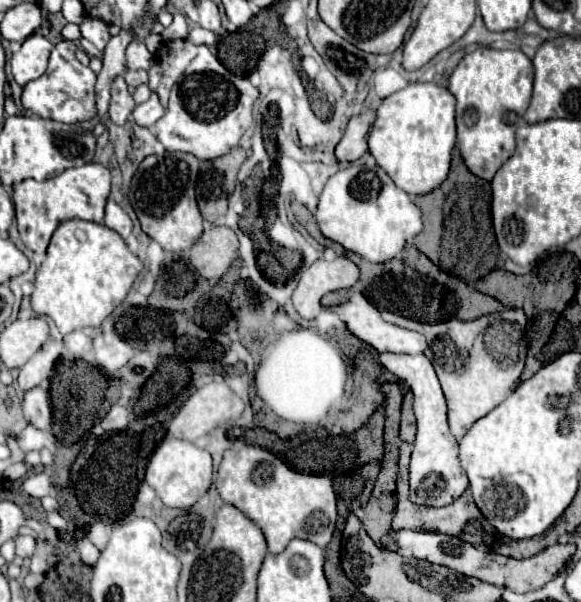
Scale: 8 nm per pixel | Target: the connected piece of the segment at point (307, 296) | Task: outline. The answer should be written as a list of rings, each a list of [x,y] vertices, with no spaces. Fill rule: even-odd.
[[[337,256],[331,262],[321,258],[301,274],[293,292],[293,306],[303,318],[311,320],[321,310],[321,298],[327,292],[351,288],[357,280],[359,268],[347,256]]]

